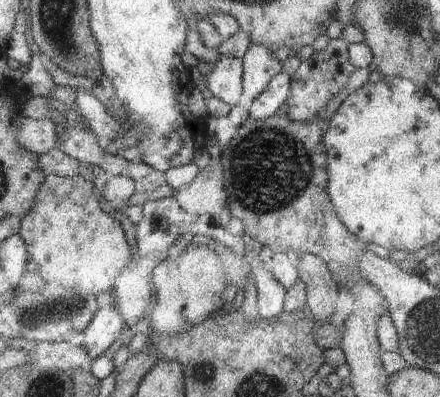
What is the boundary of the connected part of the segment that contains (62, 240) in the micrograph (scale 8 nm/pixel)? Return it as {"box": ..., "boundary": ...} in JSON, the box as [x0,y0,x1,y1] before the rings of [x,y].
{"box":[19,174,132,296],"boundary":[[[47,174],[47,180],[39,188],[35,206],[30,213],[20,219],[19,233],[27,243],[32,261],[41,266],[40,271],[44,278],[47,281],[64,284],[69,289],[78,291],[82,296],[97,296],[108,289],[114,291],[119,273],[132,263],[131,246],[124,237],[122,227],[102,211],[98,197],[94,193],[94,185],[80,174],[69,178],[58,174]]]}

